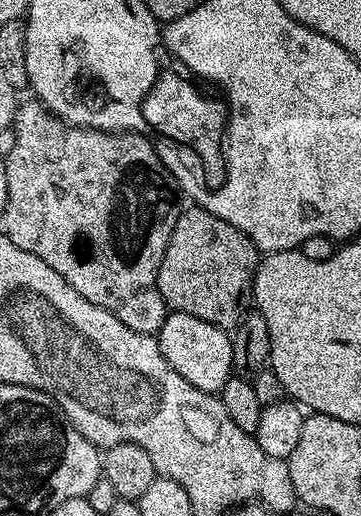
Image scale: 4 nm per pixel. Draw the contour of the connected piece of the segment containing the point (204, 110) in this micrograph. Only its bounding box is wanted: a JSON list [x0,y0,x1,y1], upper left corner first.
[142,68,227,190]

